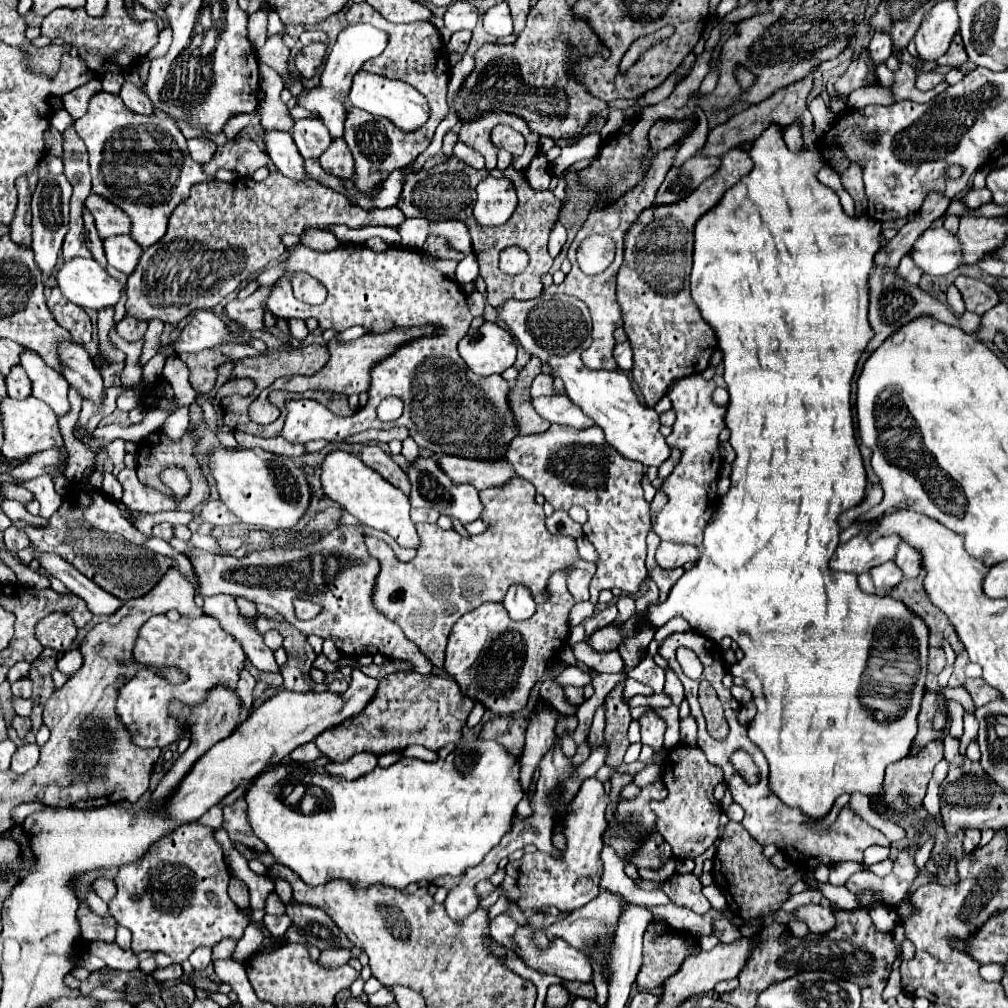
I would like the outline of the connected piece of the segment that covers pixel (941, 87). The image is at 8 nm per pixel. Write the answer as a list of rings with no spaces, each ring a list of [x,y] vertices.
[[[902,64],[900,70],[894,74],[894,84],[890,86],[890,90],[894,92],[894,98],[900,98],[900,100],[914,100],[914,102],[928,102],[932,100],[934,96],[938,96],[948,88],[946,81],[942,81],[932,90],[928,92],[920,92],[916,86],[914,86],[914,80],[916,80],[916,74],[912,70],[910,64]]]

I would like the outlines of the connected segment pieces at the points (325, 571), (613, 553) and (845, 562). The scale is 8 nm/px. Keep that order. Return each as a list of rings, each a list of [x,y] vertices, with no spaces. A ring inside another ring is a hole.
[[[338,526],[336,530],[328,532],[322,540],[302,550],[262,550],[246,554],[242,558],[218,556],[200,548],[192,548],[188,552],[192,554],[192,566],[198,576],[200,596],[230,594],[248,598],[254,604],[266,604],[274,608],[278,614],[282,614],[304,634],[330,638],[346,658],[356,658],[362,654],[408,658],[410,662],[414,662],[416,672],[430,674],[430,658],[426,658],[422,650],[406,638],[406,634],[396,622],[388,620],[374,606],[372,594],[376,576],[380,572],[380,564],[366,550],[366,536],[376,536],[384,540],[394,550],[396,558],[402,562],[410,562],[416,556],[416,550],[400,548],[398,542],[394,542],[386,532],[374,530],[370,526]],[[296,598],[320,604],[320,614],[312,620],[298,620],[292,606],[292,600]]]
[[[552,424],[546,432],[530,434],[530,436],[516,436],[514,442],[510,442],[508,450],[508,462],[512,464],[514,472],[520,478],[530,480],[536,486],[536,492],[546,498],[554,506],[554,510],[570,510],[574,504],[584,506],[588,510],[588,522],[582,526],[584,536],[590,540],[590,544],[598,552],[596,560],[596,574],[590,582],[590,602],[598,604],[598,594],[604,588],[620,588],[624,594],[636,594],[646,578],[646,536],[652,528],[650,522],[650,504],[644,500],[644,490],[640,486],[640,480],[644,476],[644,468],[640,462],[630,462],[622,458],[612,446],[606,446],[602,430],[598,426],[576,430],[564,424]]]
[[[860,532],[852,540],[840,544],[832,558],[840,558],[842,572],[862,574],[882,562],[892,560],[898,544],[900,544],[900,536],[896,536],[896,534],[878,538],[876,542],[868,542],[866,532]]]

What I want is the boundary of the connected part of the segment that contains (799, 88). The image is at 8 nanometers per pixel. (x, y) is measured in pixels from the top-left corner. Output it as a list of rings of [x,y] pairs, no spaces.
[[[814,70],[806,74],[806,78],[790,84],[790,86],[784,86],[780,90],[776,90],[776,94],[772,94],[770,98],[766,98],[764,102],[760,104],[754,104],[750,108],[746,108],[744,112],[732,116],[728,122],[716,126],[710,130],[708,134],[708,142],[706,146],[700,150],[700,154],[712,154],[712,156],[722,156],[726,154],[728,150],[740,146],[742,142],[748,142],[748,140],[756,140],[770,124],[778,124],[778,126],[788,126],[792,124],[796,118],[802,120],[804,124],[804,144],[808,150],[820,150],[820,138],[814,134],[814,126],[812,126],[812,114],[808,112],[808,106],[806,106],[806,98],[812,90],[812,84],[814,84]]]

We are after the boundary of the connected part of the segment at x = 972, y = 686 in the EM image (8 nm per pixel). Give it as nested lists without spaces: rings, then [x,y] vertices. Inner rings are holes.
[[[982,678],[968,680],[966,682],[966,690],[970,692],[970,696],[972,696],[972,700],[974,700],[976,706],[982,706],[986,702],[992,702],[992,700],[998,700],[1000,698],[998,692],[992,686],[988,686]]]

